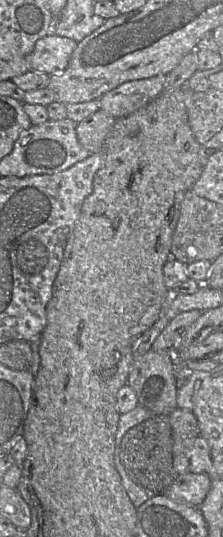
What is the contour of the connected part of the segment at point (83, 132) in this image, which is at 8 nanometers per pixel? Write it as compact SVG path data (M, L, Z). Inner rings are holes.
M98 110L76 124L79 143L90 153L102 149L103 143L111 132L116 118Z

